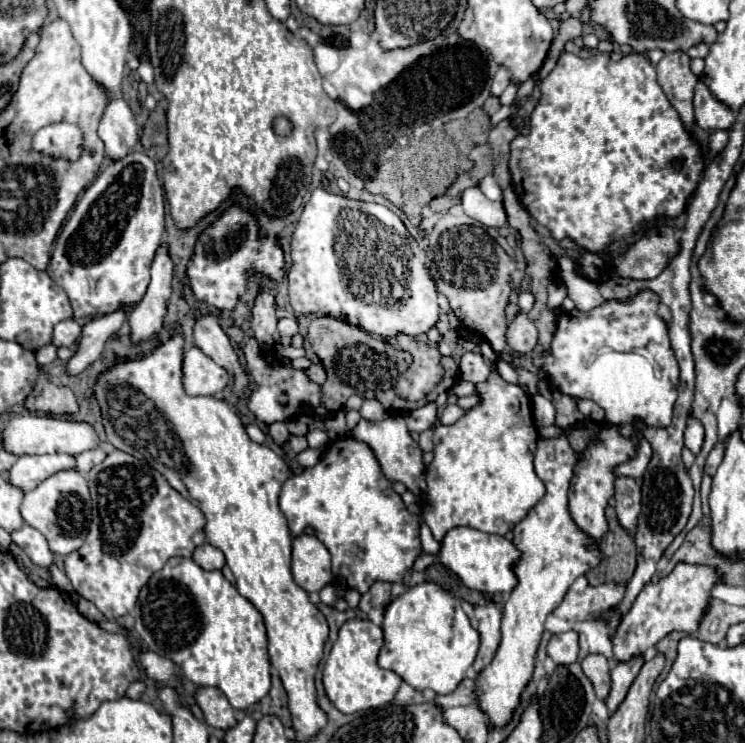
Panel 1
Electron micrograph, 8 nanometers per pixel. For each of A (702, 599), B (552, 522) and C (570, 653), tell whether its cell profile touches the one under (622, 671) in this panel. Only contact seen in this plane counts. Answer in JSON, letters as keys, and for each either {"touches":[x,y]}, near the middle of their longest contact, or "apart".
{"A":{"touches":[630,659]},"B":"apart","C":"apart"}

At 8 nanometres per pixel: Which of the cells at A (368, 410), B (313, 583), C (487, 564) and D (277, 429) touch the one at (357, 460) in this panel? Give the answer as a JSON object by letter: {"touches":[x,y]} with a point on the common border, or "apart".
{"A":"apart","B":{"touches":[329,553]},"C":{"touches":[415,560]},"D":"apart"}

